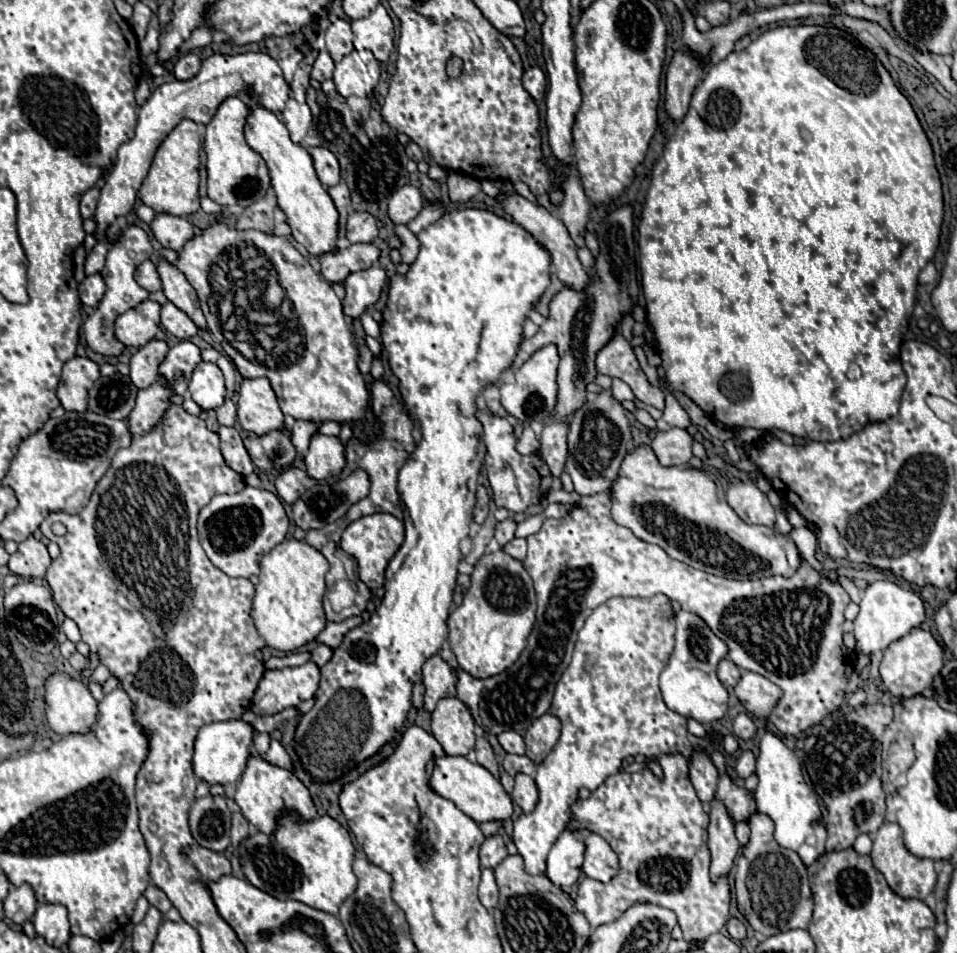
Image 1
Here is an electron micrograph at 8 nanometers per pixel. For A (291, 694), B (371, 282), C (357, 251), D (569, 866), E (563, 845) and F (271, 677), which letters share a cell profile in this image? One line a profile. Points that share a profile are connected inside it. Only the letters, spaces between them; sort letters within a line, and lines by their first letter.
A F
B
C
D E

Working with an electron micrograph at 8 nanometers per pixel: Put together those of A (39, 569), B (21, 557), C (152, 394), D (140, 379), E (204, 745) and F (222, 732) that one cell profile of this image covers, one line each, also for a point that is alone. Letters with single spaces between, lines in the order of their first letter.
A B
C
D
E F

